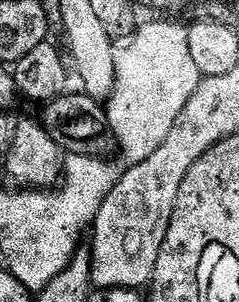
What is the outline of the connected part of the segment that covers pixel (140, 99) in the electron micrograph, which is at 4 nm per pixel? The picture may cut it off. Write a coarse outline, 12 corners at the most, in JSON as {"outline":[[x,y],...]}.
{"outline":[[184,23],[113,45],[108,131],[147,159],[203,73]]}

